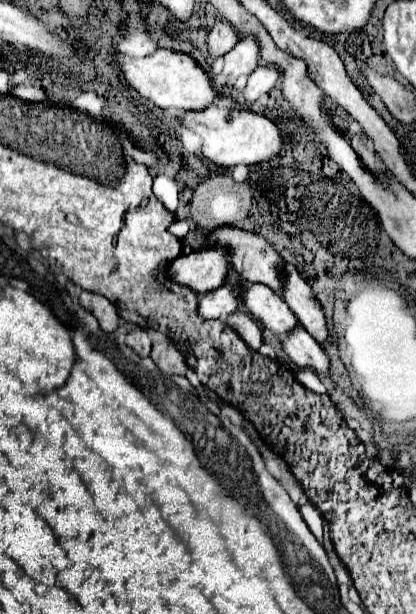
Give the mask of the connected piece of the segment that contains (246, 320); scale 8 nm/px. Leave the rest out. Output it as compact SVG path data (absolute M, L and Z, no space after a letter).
M232 313L226 319L228 327L232 327L236 333L240 333L240 339L254 351L258 351L258 347L262 345L262 331L258 327L258 323L248 315L248 313Z

